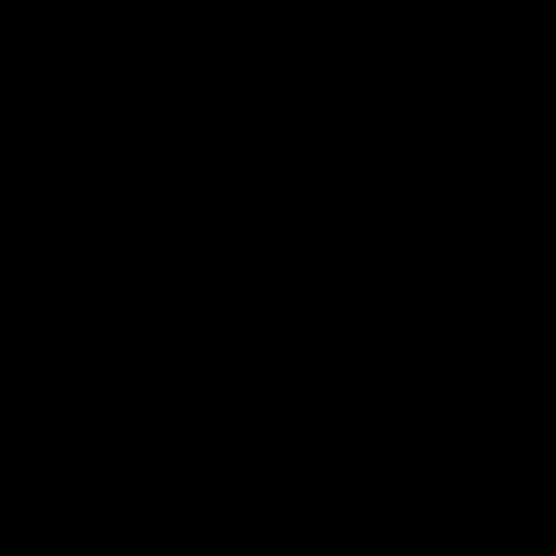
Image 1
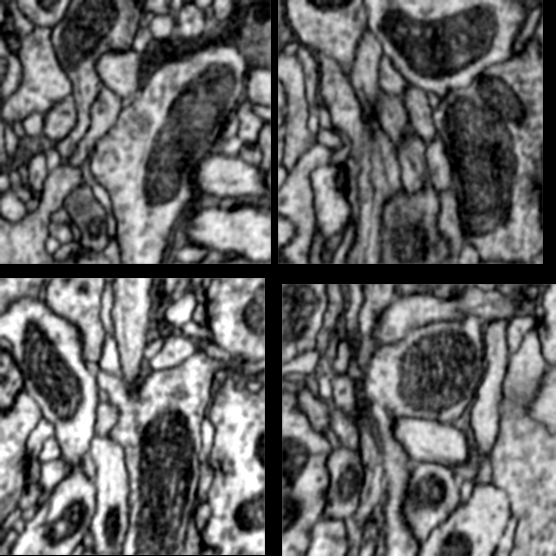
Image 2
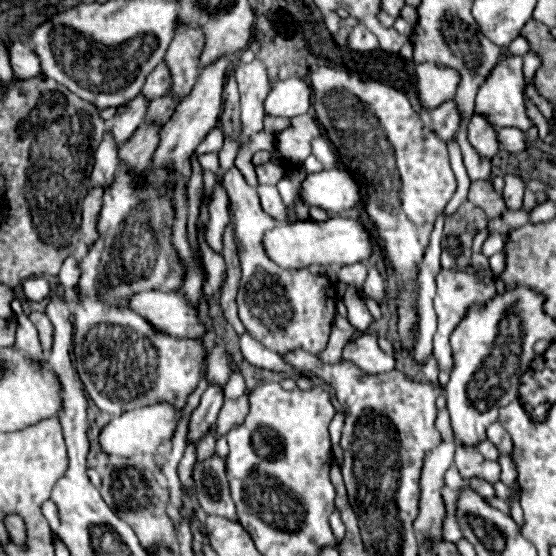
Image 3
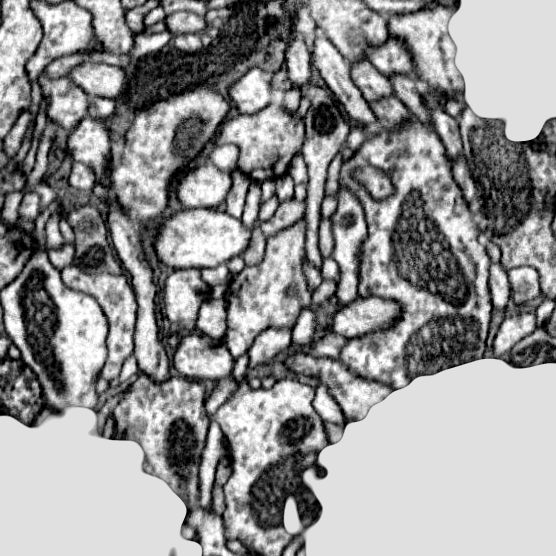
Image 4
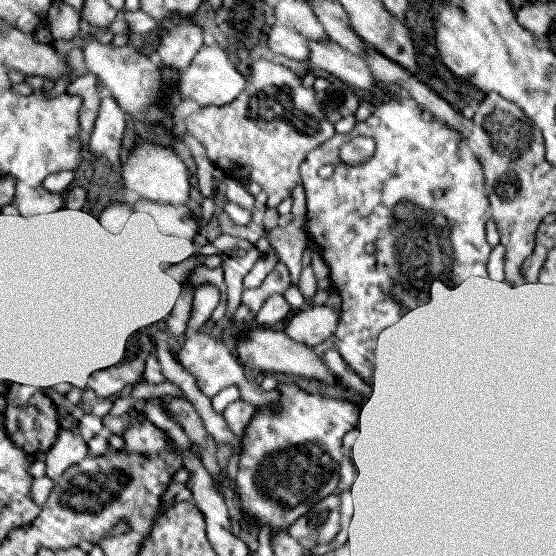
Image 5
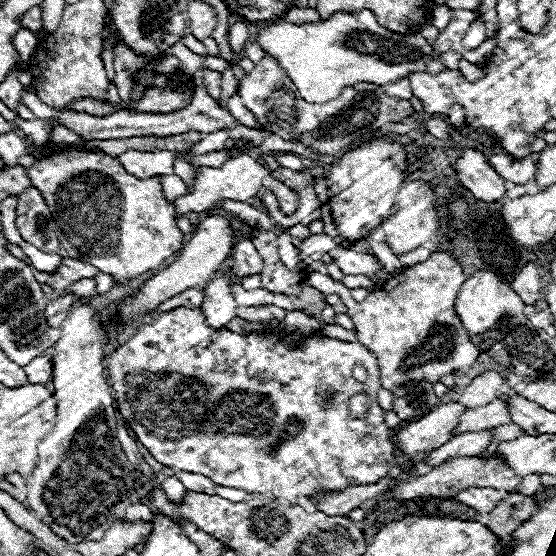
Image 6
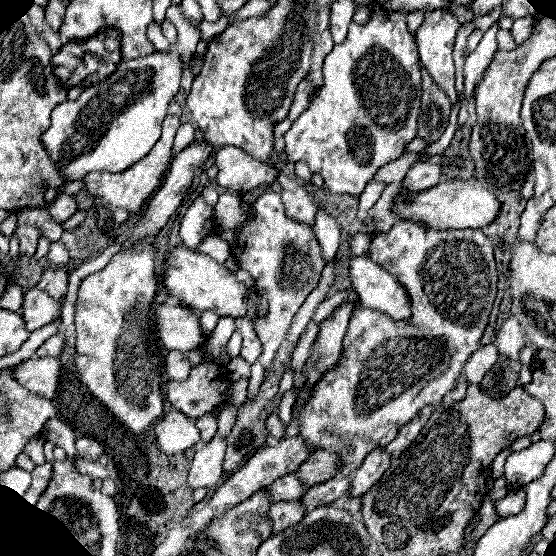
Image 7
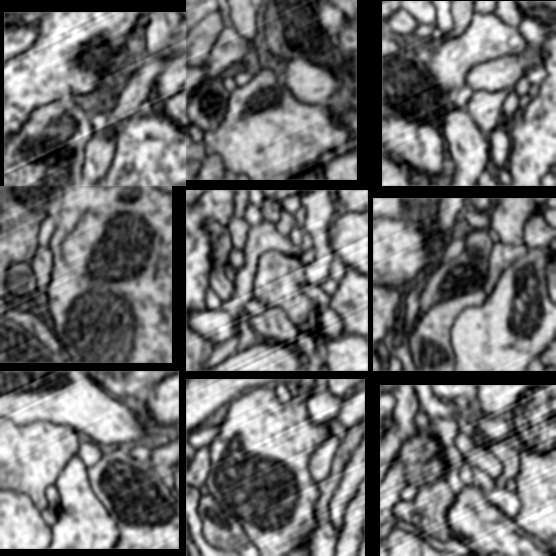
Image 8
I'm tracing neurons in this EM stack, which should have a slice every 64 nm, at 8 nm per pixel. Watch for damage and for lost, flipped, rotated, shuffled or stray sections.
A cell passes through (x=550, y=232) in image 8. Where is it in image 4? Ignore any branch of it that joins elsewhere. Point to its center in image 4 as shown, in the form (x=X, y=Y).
(x=31, y=205)

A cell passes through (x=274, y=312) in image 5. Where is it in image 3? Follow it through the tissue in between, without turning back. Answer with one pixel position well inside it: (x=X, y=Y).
(x=388, y=422)

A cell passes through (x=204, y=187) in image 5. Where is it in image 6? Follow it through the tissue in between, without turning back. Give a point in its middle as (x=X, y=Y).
(x=413, y=257)

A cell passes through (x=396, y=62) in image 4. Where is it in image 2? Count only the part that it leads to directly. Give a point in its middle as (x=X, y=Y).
(x=392, y=83)

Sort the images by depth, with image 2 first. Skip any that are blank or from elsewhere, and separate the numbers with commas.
2, 3, 7, 4, 8, 6, 5

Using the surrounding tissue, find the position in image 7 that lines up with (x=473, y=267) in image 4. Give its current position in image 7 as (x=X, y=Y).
(x=445, y=377)

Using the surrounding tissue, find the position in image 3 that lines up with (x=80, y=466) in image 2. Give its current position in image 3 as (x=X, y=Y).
(x=461, y=468)

